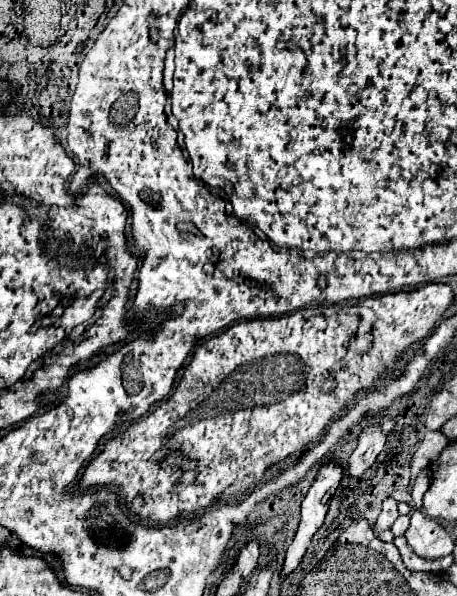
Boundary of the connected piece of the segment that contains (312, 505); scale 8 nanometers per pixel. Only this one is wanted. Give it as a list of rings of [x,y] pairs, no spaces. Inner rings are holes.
[[[333,462],[321,466],[315,484],[309,488],[309,492],[301,504],[299,530],[297,530],[291,546],[287,548],[287,558],[285,558],[285,564],[281,570],[281,578],[289,576],[301,564],[301,560],[311,544],[311,538],[325,522],[325,516],[329,510],[329,500],[335,494],[341,478],[343,478],[341,466],[337,466]]]

